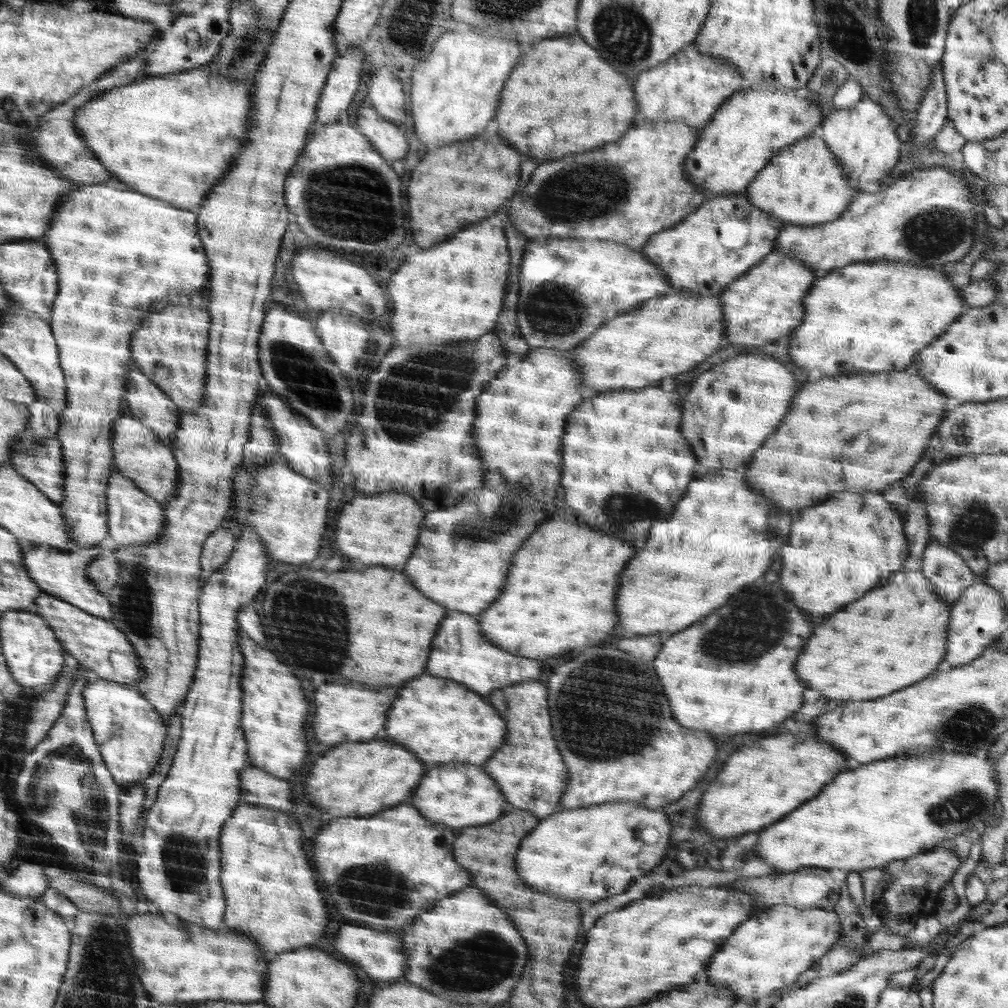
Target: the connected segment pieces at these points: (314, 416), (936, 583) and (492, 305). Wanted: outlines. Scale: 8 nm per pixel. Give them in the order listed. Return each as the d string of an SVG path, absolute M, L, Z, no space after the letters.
M274 302L266 314L263 331L259 352L264 381L268 383L270 391L301 412L319 430L340 433L354 414L352 392L350 386L346 386L342 370L334 364L321 337L316 333L314 323Z
M937 540L927 544L921 559L921 573L929 580L937 597L948 604L954 604L968 585L978 581L965 560Z
M490 222L474 224L450 240L434 246L412 250L400 270L390 277L387 288L393 306L389 333L395 346L400 344L451 344L454 341L476 340L497 326L497 318L504 306L506 276L510 264L506 236Z

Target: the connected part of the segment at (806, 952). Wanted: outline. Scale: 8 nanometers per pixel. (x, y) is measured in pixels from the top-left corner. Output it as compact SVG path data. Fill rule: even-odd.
M779 905L771 907L769 910L762 911L750 917L734 934L730 936L730 942L722 944L722 950L710 952L710 961L703 970L702 976L706 980L711 980L713 986L726 986L736 998L746 1000L746 998L756 998L757 1002L762 1002L764 998L772 1000L774 996L768 994L782 993L793 986L801 977L805 970L808 970L824 957L834 945L840 942L844 936L844 923L841 922L840 914L824 909L805 909L799 910L794 906Z

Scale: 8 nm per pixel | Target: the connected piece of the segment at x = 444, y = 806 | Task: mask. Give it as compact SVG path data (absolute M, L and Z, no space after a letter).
M444 766L436 776L436 768L432 768L430 778L422 782L422 790L418 790L414 798L408 798L410 806L417 807L430 822L450 826L452 829L461 830L496 821L504 816L508 800L504 800L504 791L498 790L489 771L486 774L484 770L484 767L480 766Z

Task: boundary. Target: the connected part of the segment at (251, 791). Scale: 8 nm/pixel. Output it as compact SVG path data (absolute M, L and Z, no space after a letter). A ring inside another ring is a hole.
M252 766L243 768L239 772L239 779L240 803L272 806L282 810L292 808L292 790L288 782Z

